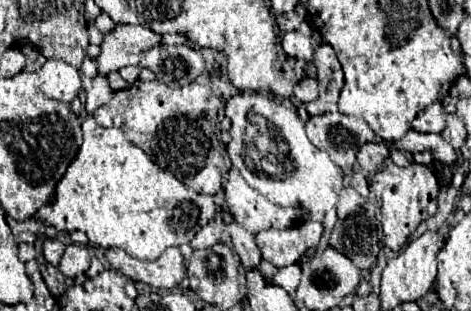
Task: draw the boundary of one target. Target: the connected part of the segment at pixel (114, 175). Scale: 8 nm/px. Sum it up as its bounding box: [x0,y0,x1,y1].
[37,76,215,260]

